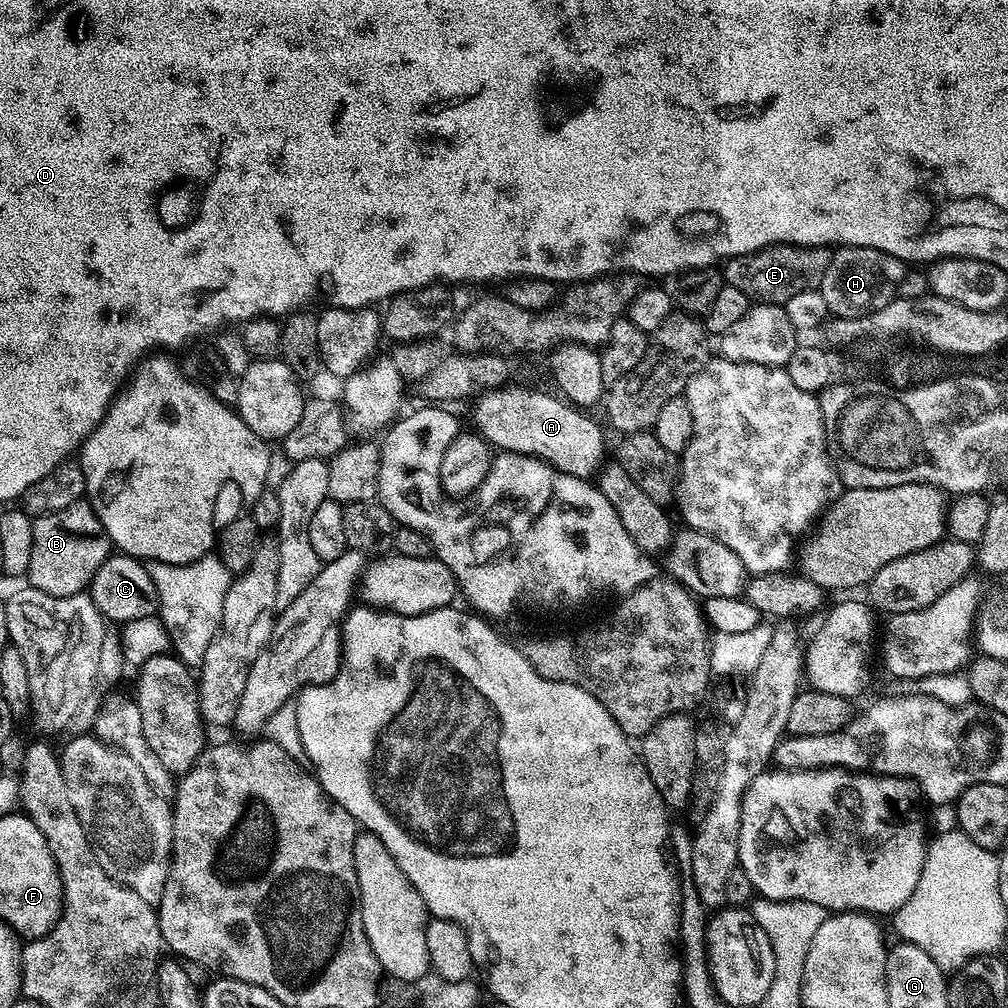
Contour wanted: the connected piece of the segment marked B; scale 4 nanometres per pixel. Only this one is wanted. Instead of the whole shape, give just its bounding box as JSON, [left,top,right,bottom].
[26,499,114,596]

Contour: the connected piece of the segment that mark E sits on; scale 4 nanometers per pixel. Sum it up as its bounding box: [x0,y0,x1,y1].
[723,244,833,306]

